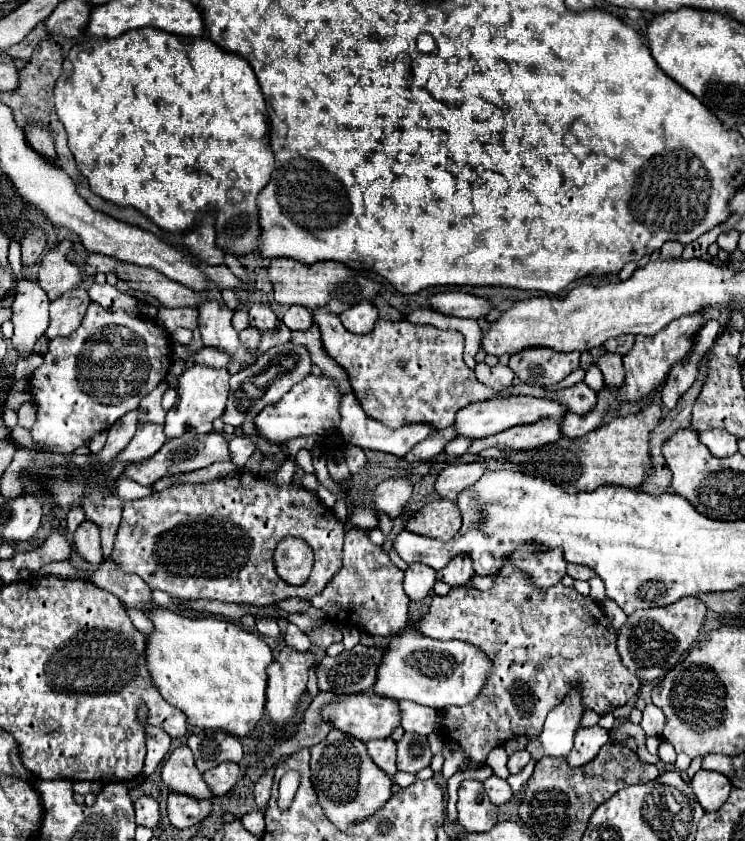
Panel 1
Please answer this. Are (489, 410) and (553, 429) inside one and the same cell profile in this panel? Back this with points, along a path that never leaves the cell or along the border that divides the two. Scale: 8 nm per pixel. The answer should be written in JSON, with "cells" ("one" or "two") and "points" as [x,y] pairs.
{"cells":"two","points":[[472,441],[500,434],[505,430],[509,430],[509,428],[532,424],[546,417],[560,421]]}

